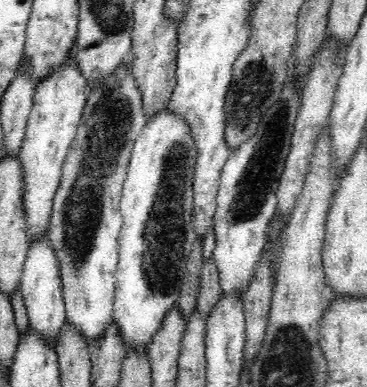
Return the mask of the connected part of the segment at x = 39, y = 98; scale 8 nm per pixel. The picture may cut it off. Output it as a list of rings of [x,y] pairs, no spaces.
[[[70,53],[69,60],[59,73],[41,80],[34,87],[34,104],[29,114],[25,136],[21,145],[18,160],[23,167],[23,198],[22,209],[26,216],[26,233],[28,244],[32,247],[35,240],[45,235],[50,227],[53,199],[61,181],[62,168],[67,152],[75,140],[77,128],[88,100],[87,81],[77,69],[77,56]]]

